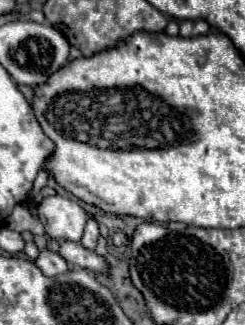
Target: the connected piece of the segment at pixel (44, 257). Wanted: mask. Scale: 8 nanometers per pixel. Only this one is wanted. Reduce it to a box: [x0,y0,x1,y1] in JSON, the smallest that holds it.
[34,251,68,277]

